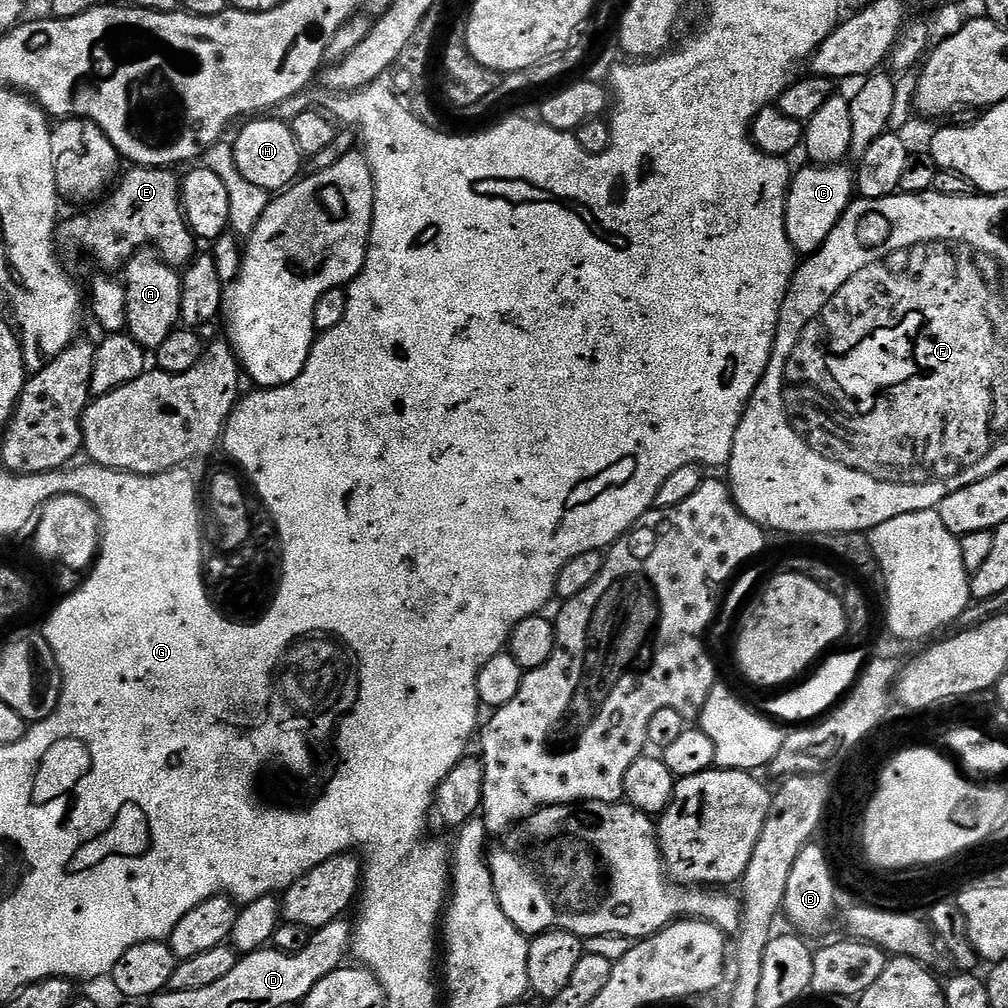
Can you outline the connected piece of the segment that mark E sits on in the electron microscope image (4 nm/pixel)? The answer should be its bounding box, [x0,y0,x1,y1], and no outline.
[57,166,198,270]

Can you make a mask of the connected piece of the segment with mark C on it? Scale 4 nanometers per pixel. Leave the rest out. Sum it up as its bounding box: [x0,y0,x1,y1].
[784,163,854,258]

